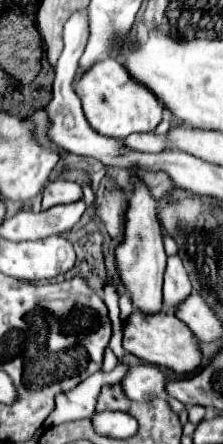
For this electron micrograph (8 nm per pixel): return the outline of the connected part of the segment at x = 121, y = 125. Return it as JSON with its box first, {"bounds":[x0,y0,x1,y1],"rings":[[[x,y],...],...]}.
{"bounds":[75,58,163,138],"rings":[[[105,58],[75,84],[75,92],[83,102],[83,112],[93,130],[109,138],[125,138],[133,132],[153,132],[161,122],[163,108],[157,96],[137,82],[117,58]]]}

